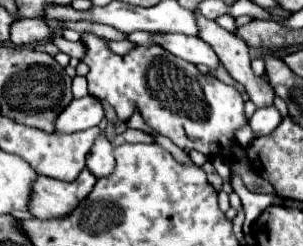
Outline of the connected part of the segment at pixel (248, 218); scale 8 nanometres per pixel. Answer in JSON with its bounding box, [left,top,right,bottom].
[231,174,281,228]

